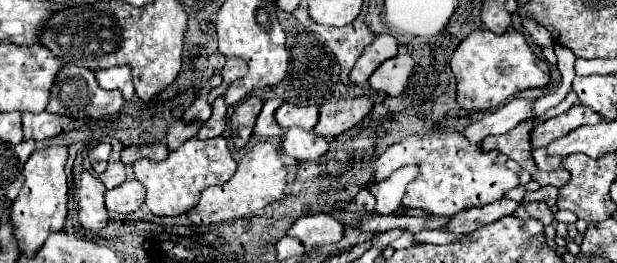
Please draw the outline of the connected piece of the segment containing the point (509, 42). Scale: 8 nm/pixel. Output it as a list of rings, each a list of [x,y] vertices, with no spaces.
[[[474,30],[452,54],[450,68],[456,76],[456,100],[464,110],[492,110],[526,88],[542,88],[550,82],[548,64],[532,52],[526,38],[516,30],[502,36],[490,30]]]

